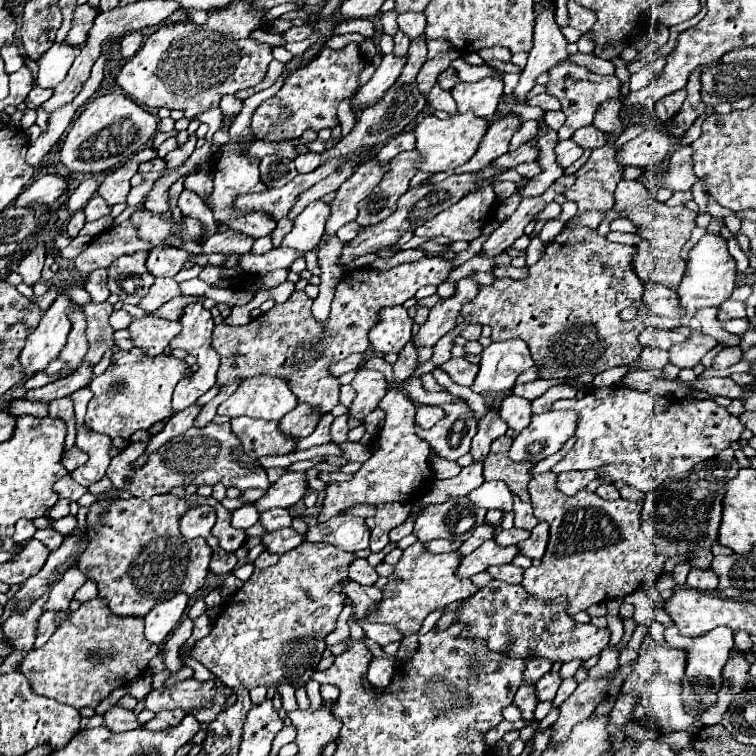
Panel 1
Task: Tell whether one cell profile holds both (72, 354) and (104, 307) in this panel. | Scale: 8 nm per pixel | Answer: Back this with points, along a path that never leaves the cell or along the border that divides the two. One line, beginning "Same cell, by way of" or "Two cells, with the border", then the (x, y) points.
Two cells, with the border (82, 363), (83, 358), (85, 357), (85, 354), (87, 354), (89, 349), (89, 341), (86, 337), (86, 316), (83, 307)

